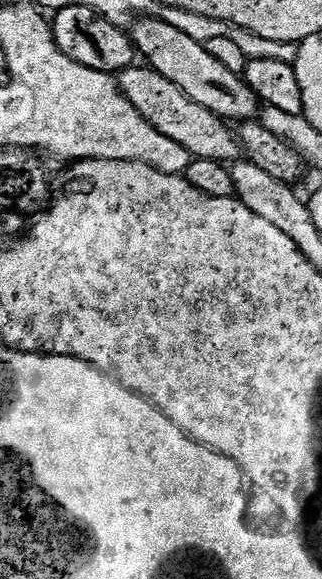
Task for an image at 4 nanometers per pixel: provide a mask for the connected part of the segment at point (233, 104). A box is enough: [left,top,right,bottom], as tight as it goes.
[131,18,259,124]

